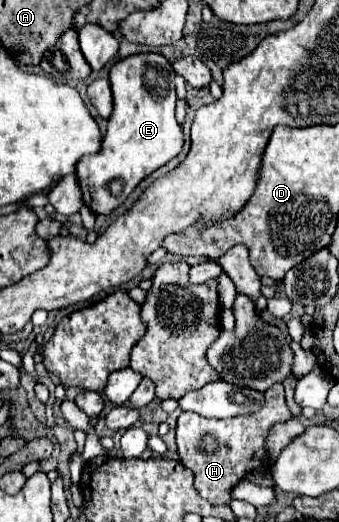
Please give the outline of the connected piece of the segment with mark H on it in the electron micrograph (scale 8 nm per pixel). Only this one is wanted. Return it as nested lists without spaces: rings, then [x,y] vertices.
[[[274,384],[264,392],[264,406],[262,410],[258,410],[258,414],[216,420],[198,416],[194,412],[182,412],[176,426],[176,444],[180,462],[194,472],[194,486],[198,494],[210,504],[228,504],[230,490],[246,476],[246,472],[264,468],[266,464],[264,442],[270,426],[290,418],[292,412],[286,406],[282,384]]]

